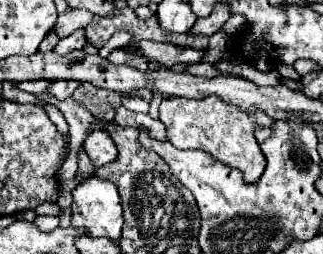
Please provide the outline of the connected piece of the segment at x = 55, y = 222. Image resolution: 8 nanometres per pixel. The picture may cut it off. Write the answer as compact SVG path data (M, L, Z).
M38 216L34 224L42 231L49 232L59 226L59 218L54 216Z

